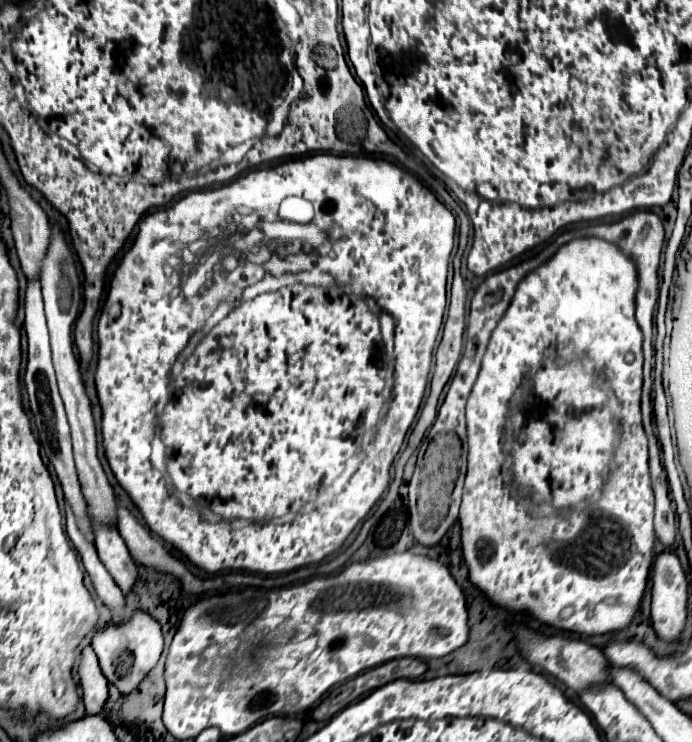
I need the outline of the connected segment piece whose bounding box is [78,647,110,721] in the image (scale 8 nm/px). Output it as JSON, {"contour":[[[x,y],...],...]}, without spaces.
{"contour":[[[86,647],[82,651],[82,663],[80,663],[78,675],[80,675],[80,685],[84,691],[82,699],[86,705],[86,713],[102,715],[106,721],[110,721],[110,717],[104,715],[104,705],[108,699],[108,681],[98,667],[96,653],[90,647]]]}

